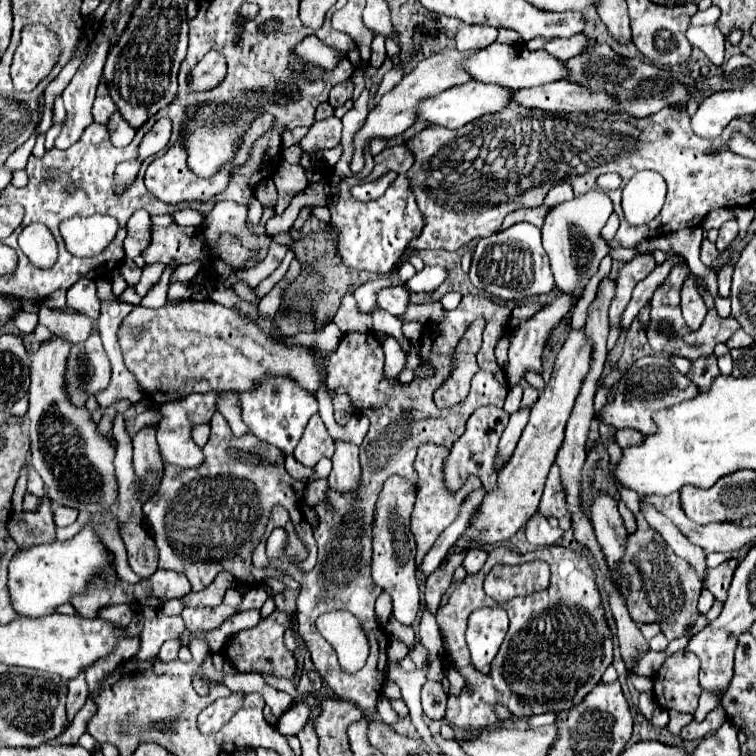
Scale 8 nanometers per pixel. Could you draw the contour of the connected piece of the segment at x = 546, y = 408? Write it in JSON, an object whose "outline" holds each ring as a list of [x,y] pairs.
{"outline":[[[570,330],[564,346],[560,348],[554,364],[552,378],[540,396],[540,400],[532,406],[532,416],[528,420],[528,426],[522,432],[522,438],[510,456],[510,462],[504,466],[504,472],[500,472],[500,488],[496,492],[488,492],[482,500],[480,514],[470,530],[466,530],[458,542],[452,546],[454,552],[460,552],[464,548],[480,548],[480,546],[494,546],[496,542],[510,540],[538,510],[538,502],[544,490],[546,476],[550,472],[550,466],[556,460],[556,452],[564,438],[564,426],[572,412],[574,400],[580,392],[580,386],[586,378],[586,372],[592,364],[592,340],[588,340],[586,330]]]}

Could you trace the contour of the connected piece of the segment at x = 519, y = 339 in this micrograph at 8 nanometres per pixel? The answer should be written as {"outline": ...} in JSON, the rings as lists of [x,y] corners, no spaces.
{"outline":[[[558,296],[552,304],[544,306],[540,312],[536,312],[532,318],[524,320],[516,328],[508,328],[508,368],[506,376],[510,386],[518,384],[518,380],[524,376],[526,370],[540,372],[540,344],[544,344],[544,336],[548,336],[548,328],[560,316],[568,312],[568,296]]]}

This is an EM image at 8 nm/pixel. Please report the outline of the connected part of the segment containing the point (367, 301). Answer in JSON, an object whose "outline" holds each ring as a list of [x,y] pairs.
{"outline":[[[366,282],[366,284],[362,284],[360,288],[356,288],[356,304],[358,304],[358,310],[360,312],[370,312],[372,308],[374,308],[374,304],[376,304],[376,286],[372,286],[372,282]]]}

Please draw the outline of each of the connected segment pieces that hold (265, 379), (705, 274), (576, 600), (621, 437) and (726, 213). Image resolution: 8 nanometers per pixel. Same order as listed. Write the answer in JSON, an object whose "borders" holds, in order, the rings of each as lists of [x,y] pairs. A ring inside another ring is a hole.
{"borders":[[[[266,374],[260,378],[260,384],[256,384],[254,388],[238,392],[238,398],[242,404],[242,420],[250,428],[250,432],[260,440],[278,446],[286,454],[294,452],[304,432],[304,424],[308,422],[312,414],[318,412],[316,396],[300,388],[296,380],[292,380],[290,376],[268,376]]],[[[684,228],[684,230],[672,232],[672,234],[662,236],[662,238],[646,240],[644,244],[640,244],[638,250],[642,250],[642,252],[664,250],[668,254],[676,254],[676,252],[682,254],[688,262],[690,272],[708,284],[706,288],[708,288],[708,294],[712,294],[712,298],[716,302],[716,310],[722,312],[722,316],[728,316],[730,314],[730,300],[718,296],[716,272],[712,272],[708,266],[704,266],[700,262],[700,242],[702,242],[702,228]]],[[[496,546],[490,550],[480,572],[468,574],[452,588],[448,602],[438,608],[436,620],[448,644],[444,664],[454,668],[466,680],[460,694],[448,696],[444,720],[466,732],[496,726],[500,722],[496,716],[498,704],[510,710],[510,720],[526,720],[542,712],[570,710],[588,696],[588,692],[600,682],[608,664],[612,664],[612,634],[604,618],[592,566],[582,554],[564,546],[544,546],[528,554],[518,554],[508,546]],[[528,560],[544,560],[550,564],[552,578],[548,590],[528,598],[514,598],[504,604],[498,604],[484,592],[484,578],[496,564],[516,566]],[[484,606],[500,606],[510,616],[510,632],[506,634],[504,646],[498,650],[488,674],[472,668],[464,638],[468,616]]],[[[618,430],[616,432],[616,440],[620,444],[620,448],[630,448],[630,446],[638,446],[644,442],[644,436],[636,430]]],[[[716,210],[716,212],[712,212],[712,216],[706,216],[702,228],[704,228],[704,230],[706,230],[706,228],[720,228],[726,220],[736,220],[734,212],[732,212],[732,210]]]]}

